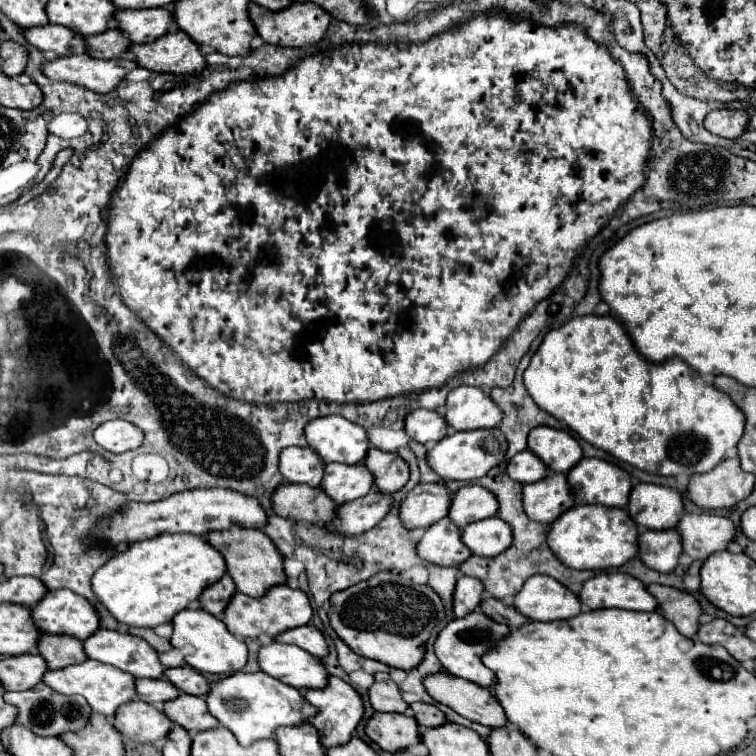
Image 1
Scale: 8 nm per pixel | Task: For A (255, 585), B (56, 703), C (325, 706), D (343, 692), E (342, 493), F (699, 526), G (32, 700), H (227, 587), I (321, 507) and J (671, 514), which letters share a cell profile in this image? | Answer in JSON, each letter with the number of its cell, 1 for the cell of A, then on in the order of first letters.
{"A":1,"B":2,"C":3,"D":3,"E":4,"F":5,"G":2,"H":6,"I":7,"J":8}

